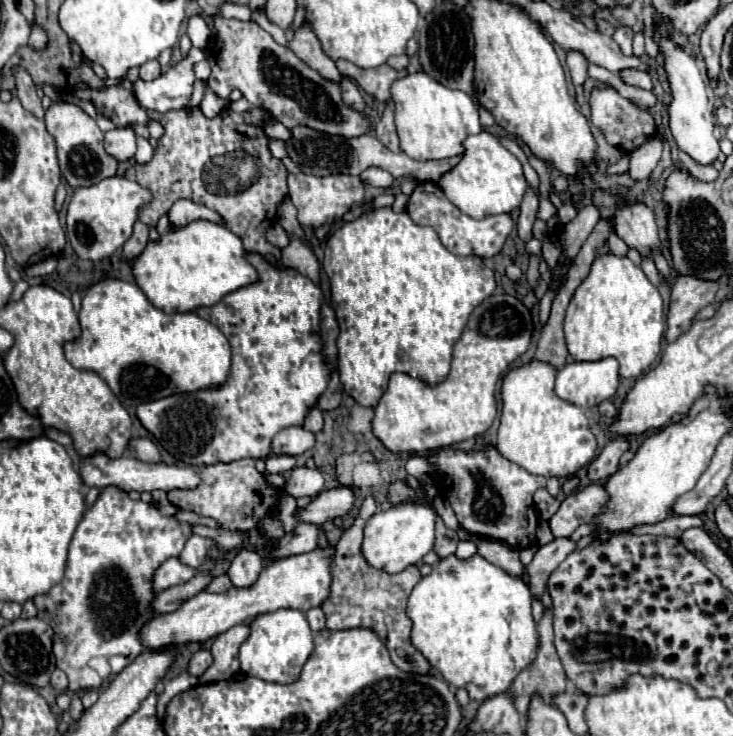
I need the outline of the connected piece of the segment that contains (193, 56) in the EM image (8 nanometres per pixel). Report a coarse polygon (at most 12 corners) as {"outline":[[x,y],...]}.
{"outline":[[191,47],[181,63],[131,87],[143,109],[161,113],[191,101],[193,65],[205,51]]}

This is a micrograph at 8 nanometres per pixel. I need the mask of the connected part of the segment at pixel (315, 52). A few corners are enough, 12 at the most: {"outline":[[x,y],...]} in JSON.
{"outline":[[309,25],[295,31],[289,49],[325,79],[343,75],[329,59]]}

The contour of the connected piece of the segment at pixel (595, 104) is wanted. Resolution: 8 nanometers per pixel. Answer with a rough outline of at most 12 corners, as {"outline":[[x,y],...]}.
{"outline":[[615,89],[591,93],[591,121],[631,153],[657,131],[647,109]]}

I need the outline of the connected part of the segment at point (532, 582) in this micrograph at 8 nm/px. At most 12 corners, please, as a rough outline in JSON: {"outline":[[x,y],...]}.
{"outline":[[567,537],[537,549],[527,565],[531,597],[541,599],[551,571],[575,549]]}

